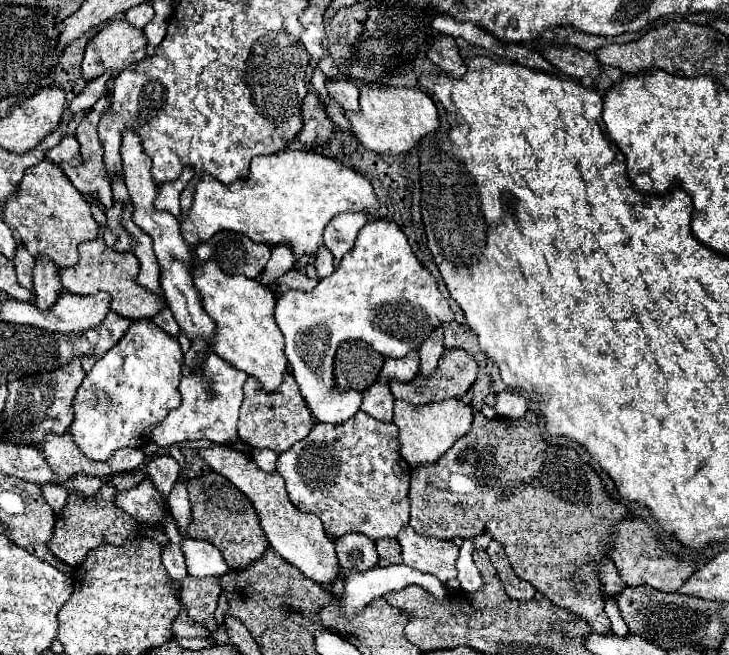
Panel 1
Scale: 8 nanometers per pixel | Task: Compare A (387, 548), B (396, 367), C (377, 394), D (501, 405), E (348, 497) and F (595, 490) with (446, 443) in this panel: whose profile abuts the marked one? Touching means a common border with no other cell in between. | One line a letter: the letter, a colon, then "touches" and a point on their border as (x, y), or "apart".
A: apart
B: apart
C: touches (393, 410)
D: apart
E: touches (399, 446)
F: touches (450, 447)

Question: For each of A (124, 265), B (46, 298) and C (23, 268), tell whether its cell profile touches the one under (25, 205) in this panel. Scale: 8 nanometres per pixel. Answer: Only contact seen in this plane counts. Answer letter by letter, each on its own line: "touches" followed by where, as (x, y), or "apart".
A: touches (78, 252)
B: touches (50, 260)
C: touches (27, 249)

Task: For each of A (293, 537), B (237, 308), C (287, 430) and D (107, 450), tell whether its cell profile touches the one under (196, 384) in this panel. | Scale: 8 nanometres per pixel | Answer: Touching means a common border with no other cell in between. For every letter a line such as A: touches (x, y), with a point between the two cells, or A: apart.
A: touches (224, 444)
B: touches (229, 363)
C: touches (239, 409)
D: touches (170, 411)

